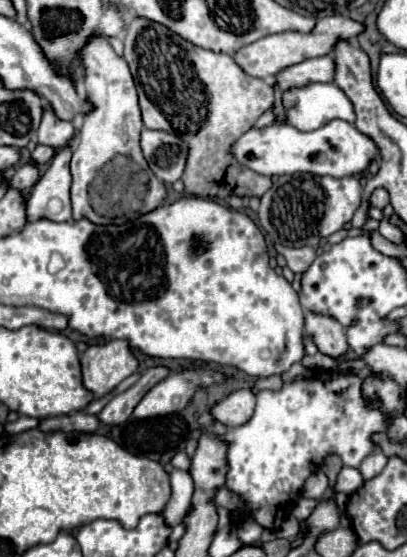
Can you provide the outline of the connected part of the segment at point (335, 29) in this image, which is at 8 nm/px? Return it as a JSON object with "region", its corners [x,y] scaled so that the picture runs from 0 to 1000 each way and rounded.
{"region":[[[799,29],[789,36],[779,36],[774,50],[764,57],[686,57],[686,61],[666,61],[641,68],[636,75],[622,75],[612,83],[597,83],[587,93],[577,93],[577,111],[587,111],[587,118],[597,126],[607,126],[607,133],[646,140],[646,144],[666,144],[676,133],[686,133],[690,126],[735,115],[744,108],[759,104],[779,104],[779,101],[799,101],[808,93],[823,90],[833,72],[862,72],[872,65],[882,65],[897,54],[897,47],[877,36],[862,36],[853,29]]]}

